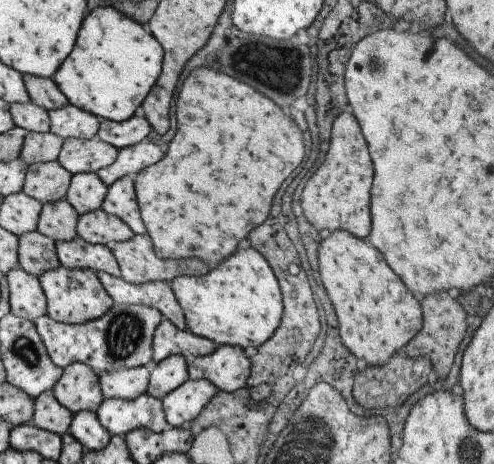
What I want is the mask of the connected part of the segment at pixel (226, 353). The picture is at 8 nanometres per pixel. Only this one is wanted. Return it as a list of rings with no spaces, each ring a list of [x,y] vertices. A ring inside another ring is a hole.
[[[219,345],[212,354],[194,357],[187,369],[190,379],[206,379],[212,382],[218,390],[233,393],[245,386],[251,373],[251,359],[246,357],[241,346]]]

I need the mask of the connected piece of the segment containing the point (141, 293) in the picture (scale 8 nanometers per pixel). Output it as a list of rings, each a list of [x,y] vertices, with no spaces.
[[[104,271],[98,272],[97,275],[104,290],[113,298],[114,304],[146,305],[154,307],[163,314],[164,318],[173,322],[174,326],[177,326],[180,330],[187,330],[185,314],[183,313],[178,299],[175,297],[170,282],[157,280],[142,284],[132,284],[126,282],[121,276],[115,277]]]

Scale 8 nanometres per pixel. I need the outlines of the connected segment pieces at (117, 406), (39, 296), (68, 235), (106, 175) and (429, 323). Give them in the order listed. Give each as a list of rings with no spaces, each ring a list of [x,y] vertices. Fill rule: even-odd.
[[[148,393],[132,400],[104,399],[96,413],[111,435],[124,436],[142,427],[159,433],[173,427],[166,420],[162,401]]]
[[[20,266],[9,270],[6,276],[9,284],[9,303],[12,313],[18,317],[32,321],[47,313],[47,298],[37,277],[26,273]]]
[[[66,200],[42,205],[37,231],[55,241],[71,241],[78,236],[79,212]]]
[[[146,138],[138,144],[121,148],[116,160],[110,166],[98,170],[97,175],[109,187],[119,178],[126,175],[134,176],[162,158],[164,158],[164,152]]]
[[[438,292],[430,294],[426,302],[422,302],[421,311],[423,312],[423,327],[418,334],[405,346],[407,355],[410,359],[420,359],[426,357],[431,360],[432,368],[438,373],[438,380],[445,379],[454,364],[454,356],[464,340],[466,334],[466,312],[464,308],[450,298],[448,292]]]

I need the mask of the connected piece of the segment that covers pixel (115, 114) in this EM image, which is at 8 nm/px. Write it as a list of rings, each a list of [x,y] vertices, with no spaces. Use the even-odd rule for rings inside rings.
[[[113,6],[98,7],[88,11],[84,26],[78,34],[78,44],[54,73],[53,81],[66,95],[70,105],[80,107],[95,114],[99,119],[122,122],[132,118],[150,89],[160,76],[163,67],[163,48],[146,26],[130,18]]]

